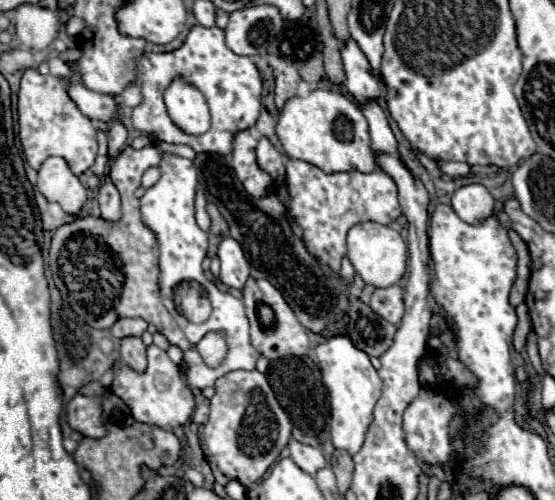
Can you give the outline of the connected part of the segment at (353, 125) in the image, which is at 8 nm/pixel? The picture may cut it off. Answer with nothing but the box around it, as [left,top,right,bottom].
[276,90,376,174]

